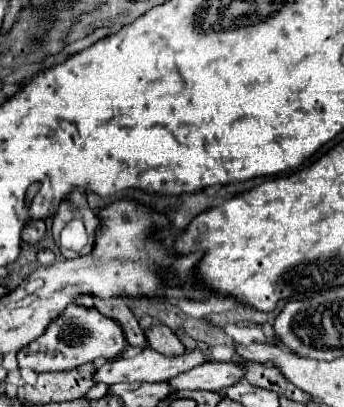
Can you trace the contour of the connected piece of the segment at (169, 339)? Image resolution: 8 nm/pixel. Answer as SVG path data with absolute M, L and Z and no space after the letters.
M166 325L148 327L148 329L144 329L144 335L146 335L146 341L148 341L148 347L152 347L154 351L158 351L166 357L174 357L174 355L180 355L180 353L186 351L184 345L174 335L174 331L168 329Z

